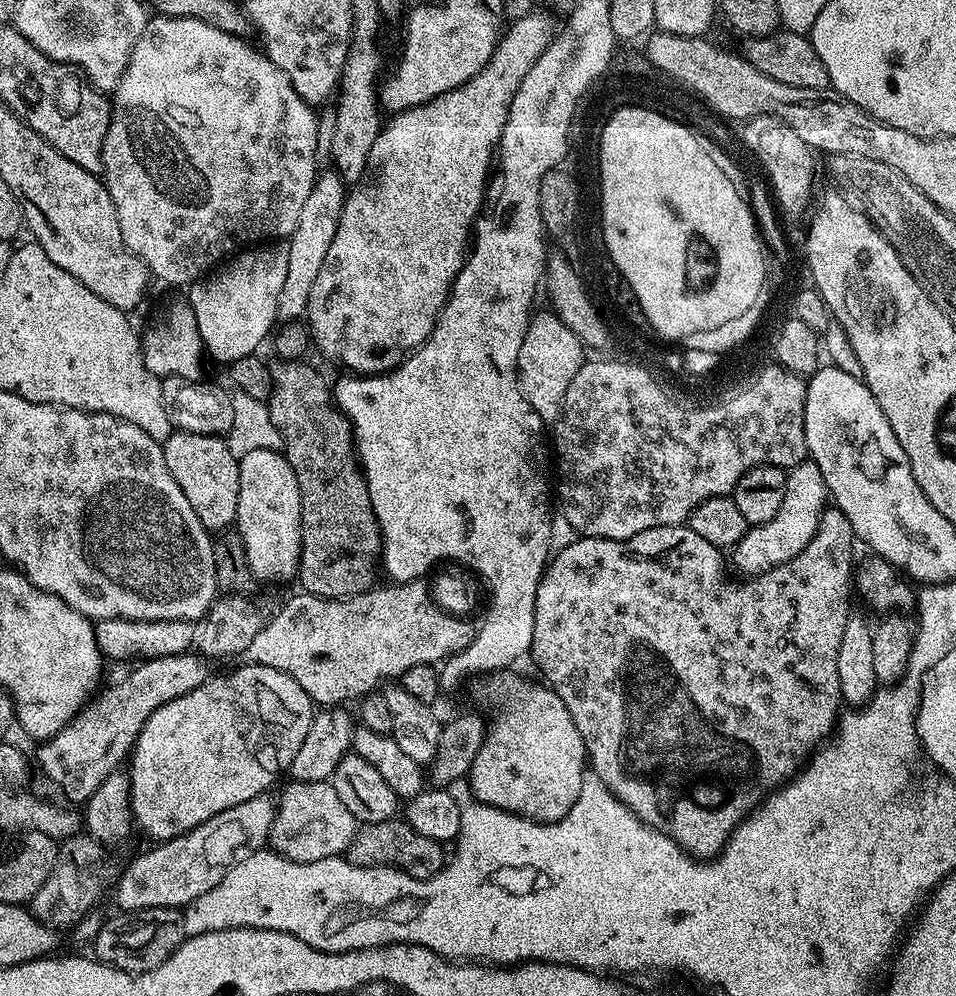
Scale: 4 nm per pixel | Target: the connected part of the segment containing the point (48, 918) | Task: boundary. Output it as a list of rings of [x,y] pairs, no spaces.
[[[87,834],[69,836],[67,840],[59,845],[60,853],[54,862],[54,870],[50,870],[50,878],[46,878],[42,890],[34,894],[30,901],[30,911],[37,920],[44,924],[50,924],[57,930],[67,929],[77,924],[87,912],[97,907],[100,895],[109,891],[114,880],[114,872],[108,869],[108,860],[104,857],[105,845]]]

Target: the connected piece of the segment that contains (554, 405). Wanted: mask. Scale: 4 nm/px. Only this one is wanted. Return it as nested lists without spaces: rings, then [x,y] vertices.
[[[554,314],[548,316],[533,315],[528,321],[526,338],[522,338],[522,350],[518,350],[518,366],[516,373],[520,375],[520,389],[530,402],[534,414],[542,418],[545,425],[555,425],[560,417],[562,402],[566,398],[566,390],[570,390],[570,382],[574,382],[574,374],[583,366],[586,359],[584,343]]]

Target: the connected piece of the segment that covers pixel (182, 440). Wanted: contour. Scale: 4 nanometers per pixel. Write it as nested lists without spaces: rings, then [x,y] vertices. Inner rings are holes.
[[[173,431],[163,441],[166,466],[174,474],[174,482],[182,486],[194,514],[202,522],[209,534],[219,534],[231,529],[238,514],[238,470],[240,461],[230,452],[230,446],[224,436],[194,434],[193,432]]]

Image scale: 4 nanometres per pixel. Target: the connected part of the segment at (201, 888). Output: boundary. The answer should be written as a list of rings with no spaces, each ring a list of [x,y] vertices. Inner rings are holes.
[[[265,794],[263,796],[255,796],[250,798],[250,802],[242,802],[238,806],[230,806],[230,810],[222,810],[222,814],[214,814],[214,818],[210,818],[206,822],[202,822],[202,826],[194,826],[194,830],[190,830],[184,836],[179,836],[173,840],[165,840],[152,846],[149,852],[144,852],[141,856],[136,856],[124,868],[124,873],[119,873],[118,879],[114,884],[114,892],[116,888],[116,900],[120,903],[118,906],[120,912],[137,912],[138,910],[146,910],[147,908],[175,908],[183,909],[190,902],[194,902],[194,898],[206,894],[206,890],[214,890],[214,886],[218,886],[218,882],[222,882],[222,878],[226,878],[226,874],[238,862],[246,862],[246,858],[250,858],[255,852],[261,851],[269,843],[272,834],[272,820],[276,817],[277,805],[274,803],[273,797]]]

